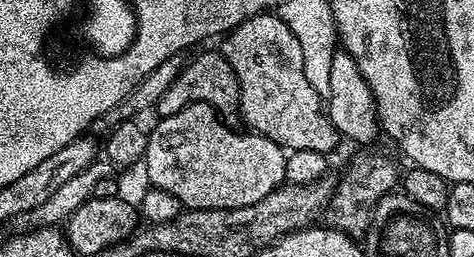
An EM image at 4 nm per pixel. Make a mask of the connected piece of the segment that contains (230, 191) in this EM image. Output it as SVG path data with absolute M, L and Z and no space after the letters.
M191 102L188 108L180 108L180 112L176 112L167 118L158 118L154 127L149 127L148 137L146 139L146 157L144 159L144 167L146 166L146 178L151 187L162 189L164 192L171 193L176 196L183 207L191 210L235 210L236 208L244 208L248 204L256 204L260 200L264 200L264 196L268 196L274 189L286 182L286 156L287 151L278 143L268 140L262 134L253 132L245 132L241 134L238 130L233 130L233 125L227 124L220 117L217 110L212 106L206 105L204 102Z

